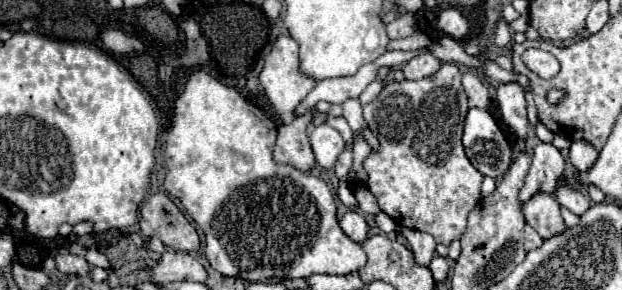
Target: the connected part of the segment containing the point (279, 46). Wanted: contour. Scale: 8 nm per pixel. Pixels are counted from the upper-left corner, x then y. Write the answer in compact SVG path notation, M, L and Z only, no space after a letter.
M278 36L272 50L266 54L266 60L264 60L264 66L262 66L262 72L260 72L260 84L268 96L268 100L272 102L272 106L276 108L276 112L280 114L282 122L284 124L290 124L296 114L296 106L300 104L302 98L306 98L306 94L316 86L314 80L310 80L308 76L298 76L298 42L292 38L292 36Z

